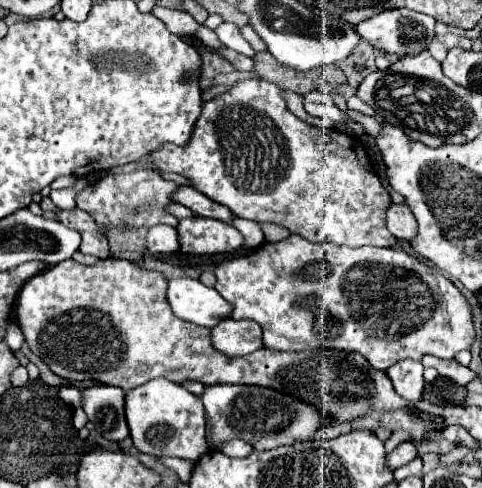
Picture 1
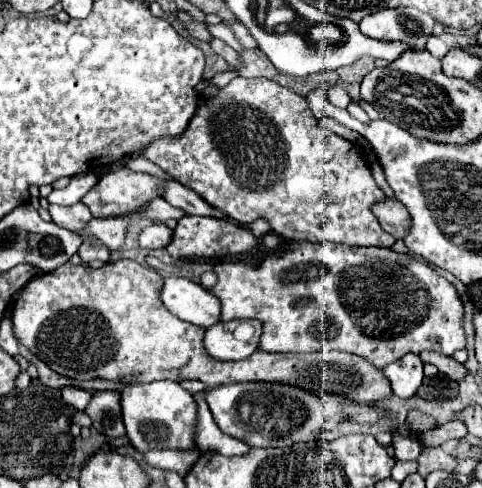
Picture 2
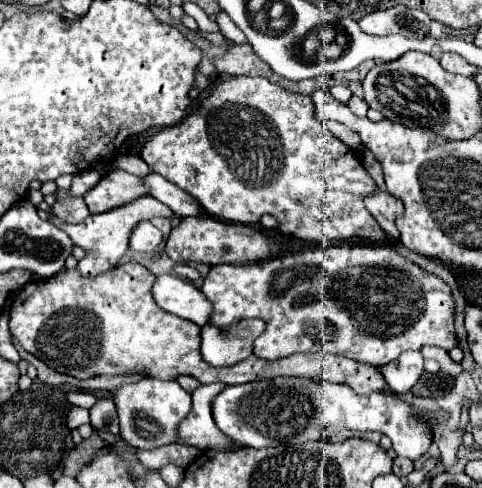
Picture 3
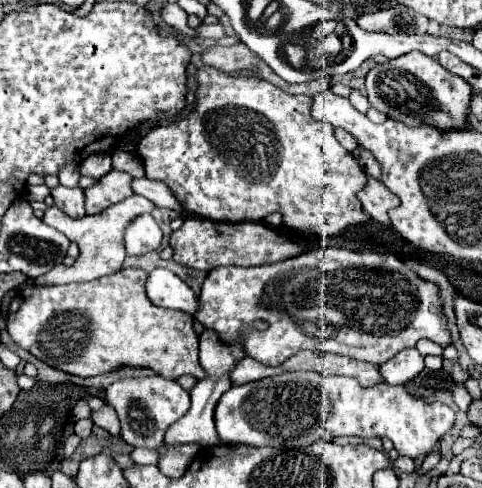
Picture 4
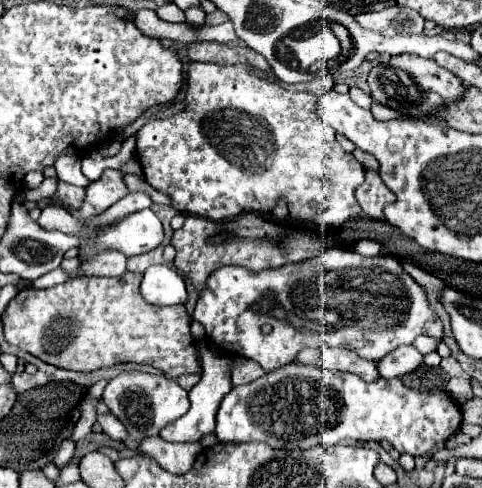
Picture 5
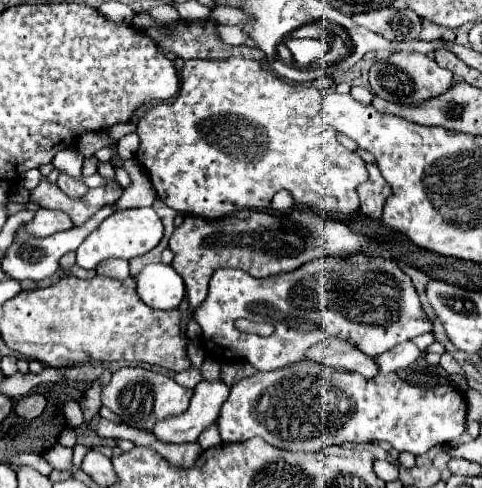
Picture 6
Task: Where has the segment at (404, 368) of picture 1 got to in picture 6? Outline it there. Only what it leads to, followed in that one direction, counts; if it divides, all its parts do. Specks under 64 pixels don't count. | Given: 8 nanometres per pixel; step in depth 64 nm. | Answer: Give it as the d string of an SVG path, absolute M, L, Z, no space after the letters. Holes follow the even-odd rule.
M404 342L404 344L398 344L396 348L380 354L376 358L376 364L378 364L380 372L388 374L388 372L398 372L398 370L408 368L418 358L420 358L420 350L416 348L416 344L414 342Z

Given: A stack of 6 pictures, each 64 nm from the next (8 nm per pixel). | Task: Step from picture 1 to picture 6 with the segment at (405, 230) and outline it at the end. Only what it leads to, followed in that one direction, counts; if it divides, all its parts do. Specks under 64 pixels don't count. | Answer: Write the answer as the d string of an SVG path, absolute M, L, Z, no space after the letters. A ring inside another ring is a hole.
M368 164L366 168L368 168L370 176L368 176L368 180L364 184L358 186L360 210L362 210L362 214L378 220L382 216L384 202L390 196L390 188L388 188L388 182L382 178L376 164Z

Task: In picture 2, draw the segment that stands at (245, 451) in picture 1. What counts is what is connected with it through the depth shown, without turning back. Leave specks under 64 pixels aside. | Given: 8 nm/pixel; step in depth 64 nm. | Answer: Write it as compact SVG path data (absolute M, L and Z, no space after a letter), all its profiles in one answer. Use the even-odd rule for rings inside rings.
M204 392L194 396L198 402L198 424L196 424L196 442L200 450L214 450L220 452L224 456L242 456L250 450L248 444L244 444L242 440L230 438L226 434L220 432L220 428L216 426L210 408L204 400Z

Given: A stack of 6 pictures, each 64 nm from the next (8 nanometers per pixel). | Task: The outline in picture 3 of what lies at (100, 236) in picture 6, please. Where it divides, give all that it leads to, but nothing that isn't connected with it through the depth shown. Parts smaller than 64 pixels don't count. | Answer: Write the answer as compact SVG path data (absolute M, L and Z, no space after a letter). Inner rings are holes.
M140 222L130 236L130 248L136 252L154 252L162 240L164 236L156 226L150 222Z

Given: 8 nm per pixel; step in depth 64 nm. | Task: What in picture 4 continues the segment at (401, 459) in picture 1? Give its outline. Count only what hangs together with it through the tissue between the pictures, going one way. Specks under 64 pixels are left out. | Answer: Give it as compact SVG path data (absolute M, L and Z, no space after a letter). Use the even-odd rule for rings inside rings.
M284 372L274 378L264 378L258 382L248 382L242 386L232 386L216 404L214 410L216 430L224 444L246 444L246 446L276 446L276 448L300 448L308 446L320 438L332 440L338 436L380 436L390 438L400 456L418 458L432 452L440 436L444 436L456 414L446 404L424 404L422 400L412 398L406 388L378 384L376 388L360 388L356 380L346 376L320 376L318 372Z

